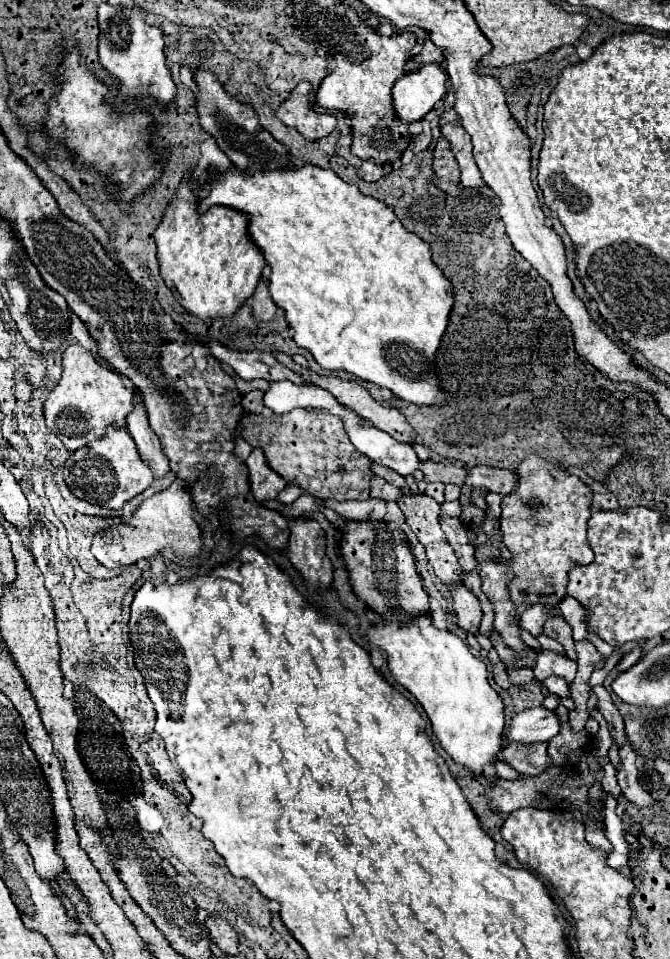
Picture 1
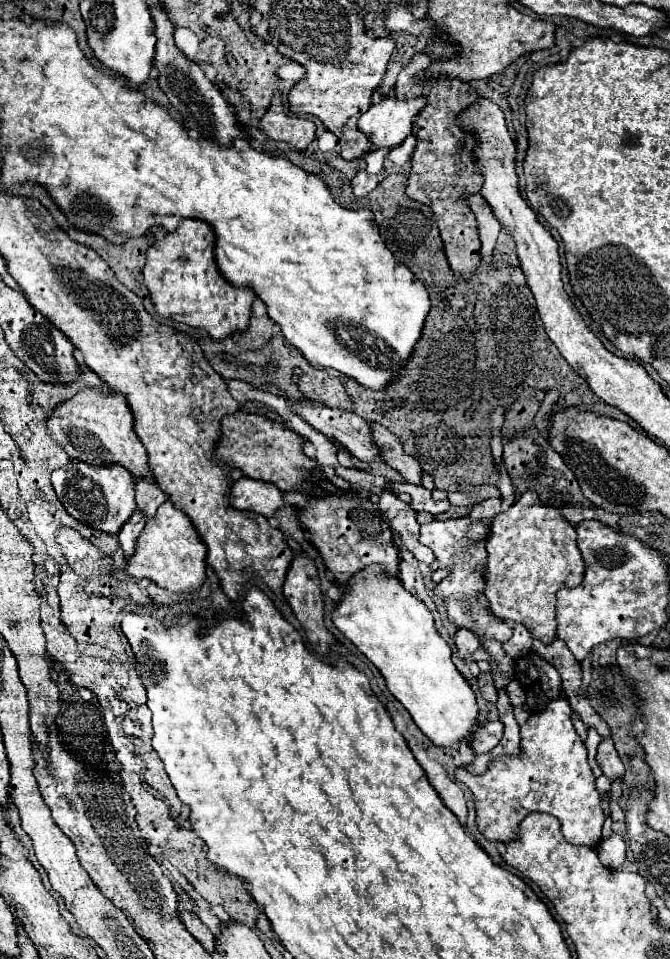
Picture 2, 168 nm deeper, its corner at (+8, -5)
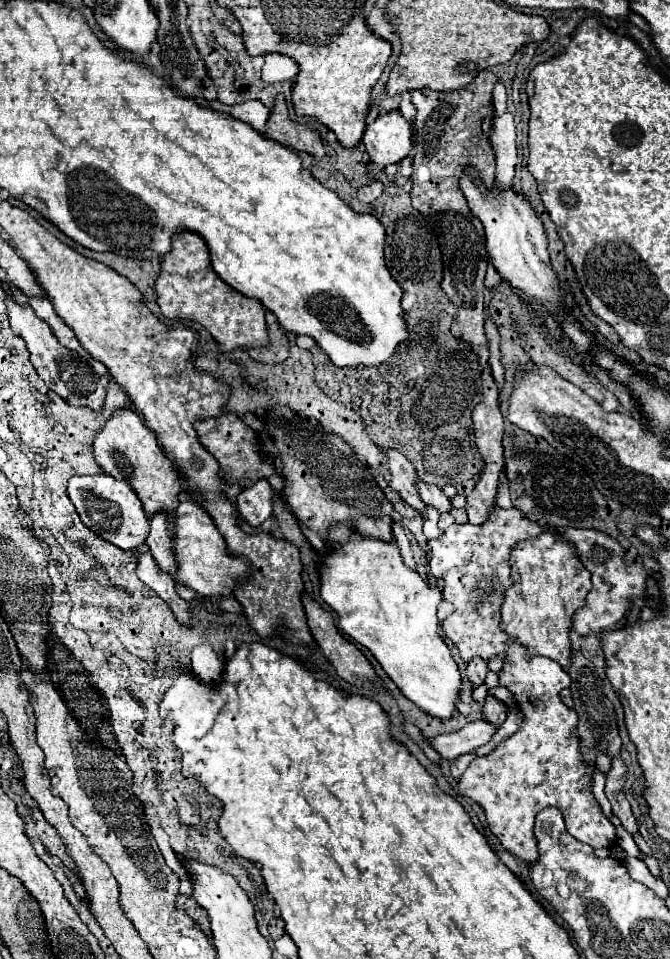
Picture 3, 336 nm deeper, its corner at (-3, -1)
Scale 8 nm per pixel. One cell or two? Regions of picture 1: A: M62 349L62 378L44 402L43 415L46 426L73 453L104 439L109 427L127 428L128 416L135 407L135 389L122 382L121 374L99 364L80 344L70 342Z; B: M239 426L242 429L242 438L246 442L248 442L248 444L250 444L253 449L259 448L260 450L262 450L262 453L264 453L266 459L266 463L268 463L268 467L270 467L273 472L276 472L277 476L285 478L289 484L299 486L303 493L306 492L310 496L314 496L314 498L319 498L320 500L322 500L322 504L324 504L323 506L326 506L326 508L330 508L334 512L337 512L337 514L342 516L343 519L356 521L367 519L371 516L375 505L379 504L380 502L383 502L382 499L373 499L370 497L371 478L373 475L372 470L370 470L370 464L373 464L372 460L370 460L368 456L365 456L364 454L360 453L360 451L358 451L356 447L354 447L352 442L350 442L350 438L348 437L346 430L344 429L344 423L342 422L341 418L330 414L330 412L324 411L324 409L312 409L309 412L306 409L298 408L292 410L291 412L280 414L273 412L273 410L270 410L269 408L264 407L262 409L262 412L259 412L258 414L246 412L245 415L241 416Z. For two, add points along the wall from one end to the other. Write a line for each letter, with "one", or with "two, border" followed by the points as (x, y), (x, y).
A: one
B: two, border (370, 498), (364, 500), (325, 498), (322, 500)

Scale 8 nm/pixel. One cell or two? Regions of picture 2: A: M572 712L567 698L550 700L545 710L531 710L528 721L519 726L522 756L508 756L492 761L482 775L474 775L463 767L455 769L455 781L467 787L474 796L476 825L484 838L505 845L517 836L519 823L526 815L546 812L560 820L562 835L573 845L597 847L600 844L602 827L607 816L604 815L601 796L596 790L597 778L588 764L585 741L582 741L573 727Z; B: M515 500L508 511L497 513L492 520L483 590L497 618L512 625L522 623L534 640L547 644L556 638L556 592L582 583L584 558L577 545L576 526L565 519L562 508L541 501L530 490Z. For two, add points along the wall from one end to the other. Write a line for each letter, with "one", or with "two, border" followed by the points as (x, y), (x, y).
A: one
B: one

